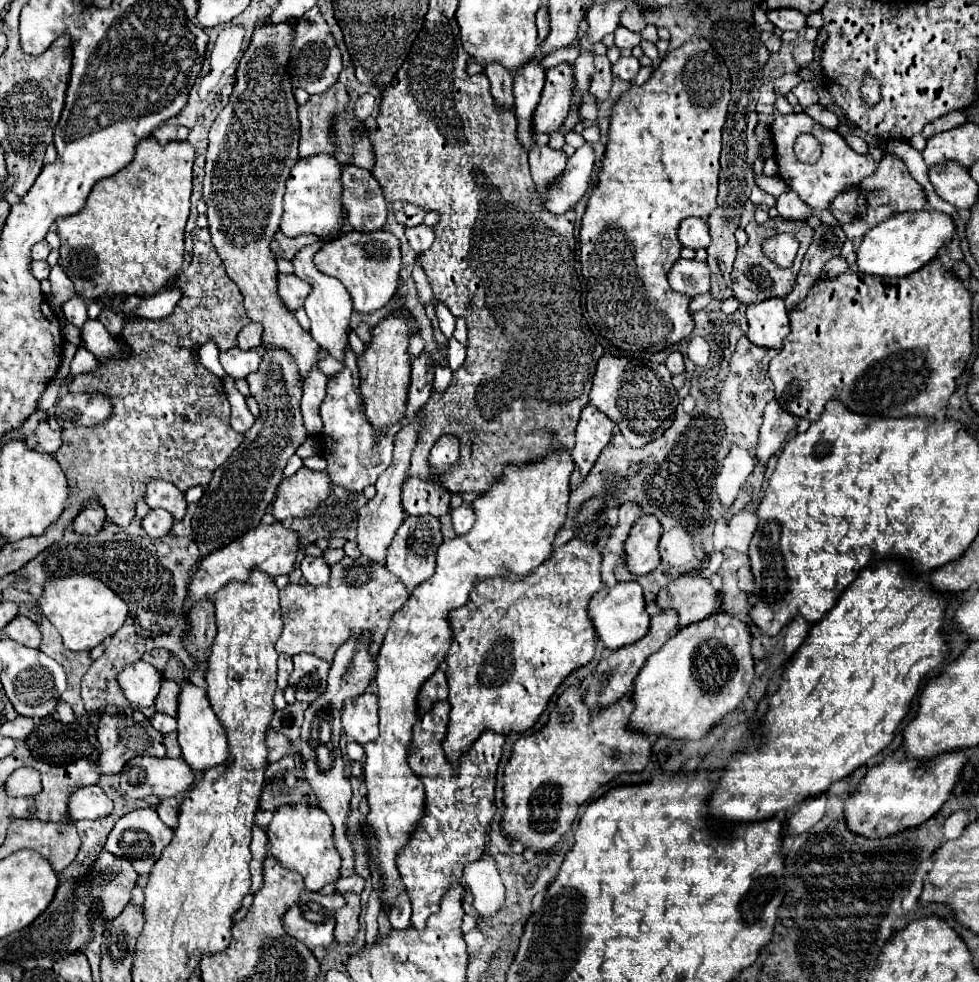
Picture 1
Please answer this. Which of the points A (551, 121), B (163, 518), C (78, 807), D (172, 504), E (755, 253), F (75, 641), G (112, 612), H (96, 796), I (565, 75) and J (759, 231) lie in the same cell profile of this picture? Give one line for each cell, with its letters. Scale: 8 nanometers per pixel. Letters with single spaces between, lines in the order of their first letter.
A I
B
C H
D
E J
F G

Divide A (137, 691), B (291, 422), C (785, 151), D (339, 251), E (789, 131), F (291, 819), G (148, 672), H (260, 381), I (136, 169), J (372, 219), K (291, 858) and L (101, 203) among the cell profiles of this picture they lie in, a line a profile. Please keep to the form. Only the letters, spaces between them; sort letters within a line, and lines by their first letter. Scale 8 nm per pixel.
A G
B H
C E
D
F K
I L
J

